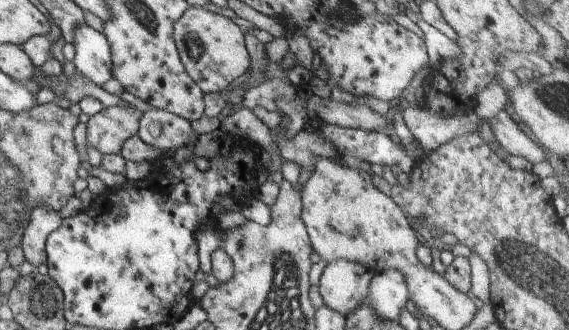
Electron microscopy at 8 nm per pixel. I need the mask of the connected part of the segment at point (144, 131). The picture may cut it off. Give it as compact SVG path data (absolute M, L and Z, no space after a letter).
M165 110L143 113L136 134L141 141L163 151L175 150L177 147L184 150L187 145L194 145L197 141L190 122Z

